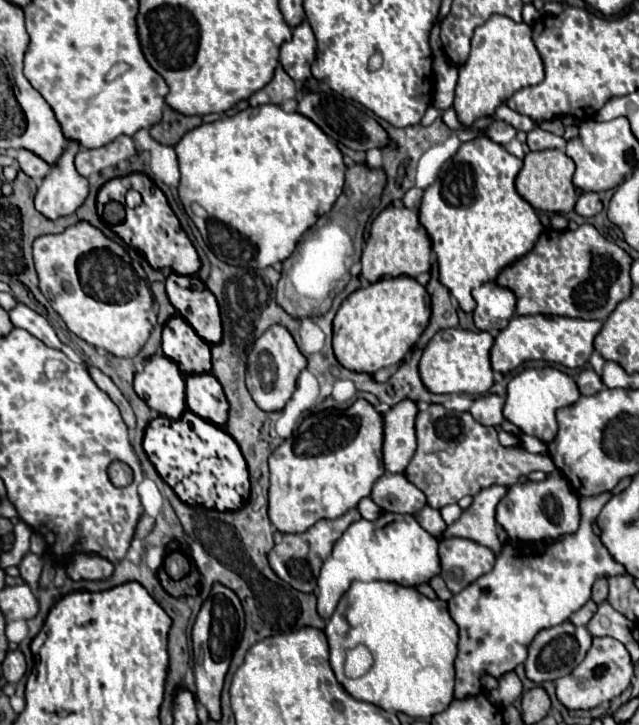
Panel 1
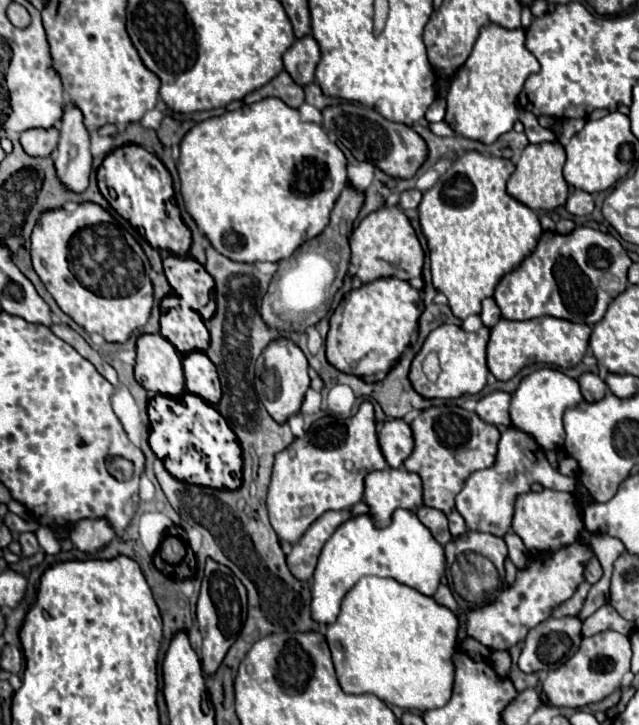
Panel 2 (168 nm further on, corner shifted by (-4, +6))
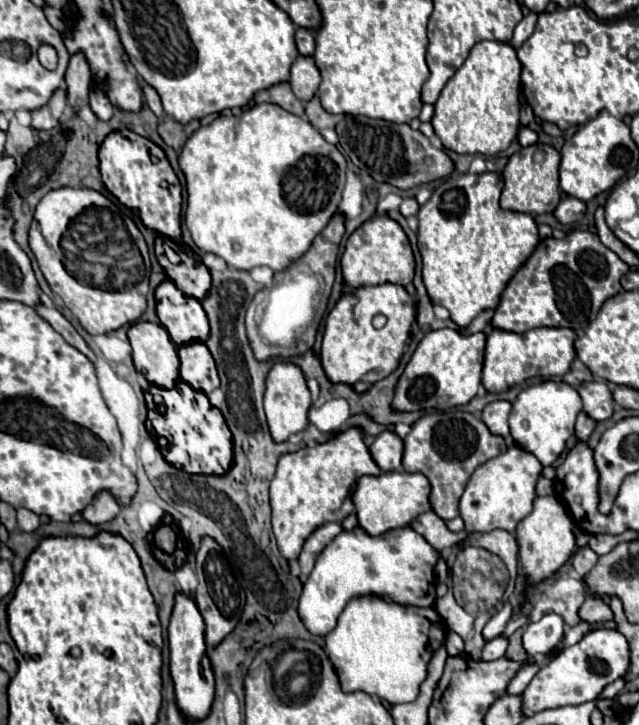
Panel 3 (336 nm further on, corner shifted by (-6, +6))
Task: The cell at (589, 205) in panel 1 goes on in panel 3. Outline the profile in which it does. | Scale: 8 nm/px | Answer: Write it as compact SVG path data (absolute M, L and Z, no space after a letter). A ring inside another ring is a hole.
M562 197L558 207L554 209L554 217L560 221L560 223L576 223L582 219L586 211L586 205L580 201L580 199L574 199L574 197Z

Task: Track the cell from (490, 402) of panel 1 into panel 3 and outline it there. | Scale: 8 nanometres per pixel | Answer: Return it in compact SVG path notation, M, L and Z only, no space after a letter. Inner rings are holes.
M494 401L484 407L480 413L480 419L486 423L490 433L504 437L506 443L512 443L508 433L508 415L510 415L510 403L508 401Z

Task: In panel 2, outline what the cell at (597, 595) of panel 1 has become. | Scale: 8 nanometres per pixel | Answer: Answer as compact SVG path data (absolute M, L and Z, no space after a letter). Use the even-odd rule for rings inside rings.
M594 557L594 559L590 559L590 563L588 563L588 567L586 567L586 581L588 581L590 585L594 585L594 583L600 581L600 577L602 577L602 565L600 565L598 559Z

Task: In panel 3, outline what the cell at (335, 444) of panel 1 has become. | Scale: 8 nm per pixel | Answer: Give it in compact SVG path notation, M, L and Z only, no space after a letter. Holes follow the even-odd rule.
M348 429L316 447L304 447L296 453L282 455L270 483L270 505L274 535L280 555L286 561L298 559L304 541L314 529L330 521L340 523L354 511L354 483L364 475L380 475L380 467L364 445L360 429Z

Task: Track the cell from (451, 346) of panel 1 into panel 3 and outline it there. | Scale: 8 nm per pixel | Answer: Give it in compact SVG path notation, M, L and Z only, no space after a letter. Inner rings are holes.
M438 329L426 333L396 383L392 409L406 413L466 405L480 387L484 345L486 337L482 333L460 335L454 329Z

